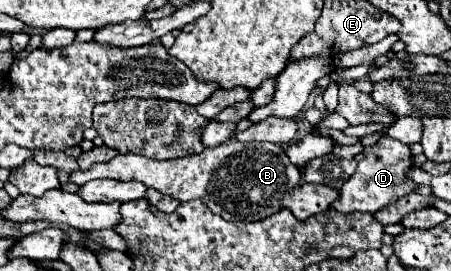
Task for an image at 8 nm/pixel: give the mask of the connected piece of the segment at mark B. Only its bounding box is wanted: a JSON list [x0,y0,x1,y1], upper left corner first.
[71,140,301,220]

